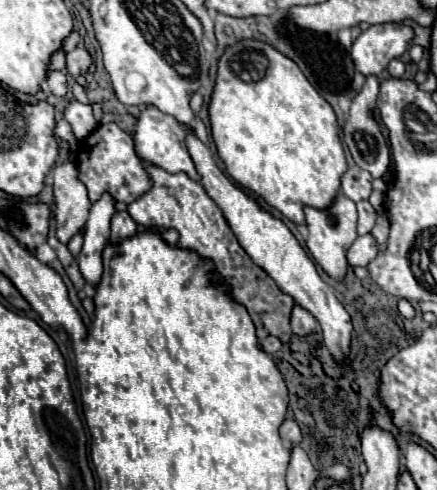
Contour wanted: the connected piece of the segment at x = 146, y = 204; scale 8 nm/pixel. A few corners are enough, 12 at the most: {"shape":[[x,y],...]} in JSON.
{"shape":[[148,163],[154,187],[128,205],[144,229],[210,259],[256,337],[290,343],[294,299],[242,251],[186,173]]}

